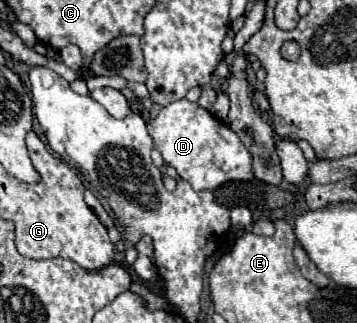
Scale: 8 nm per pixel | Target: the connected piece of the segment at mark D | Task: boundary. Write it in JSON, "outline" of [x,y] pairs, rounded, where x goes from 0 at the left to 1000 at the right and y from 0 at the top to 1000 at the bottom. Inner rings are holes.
{"outline":[[[513,303],[457,328],[445,359],[417,378],[417,415],[457,495],[546,588],[608,588],[619,570],[647,557],[697,563],[714,551],[709,483],[669,421],[546,316]]]}

